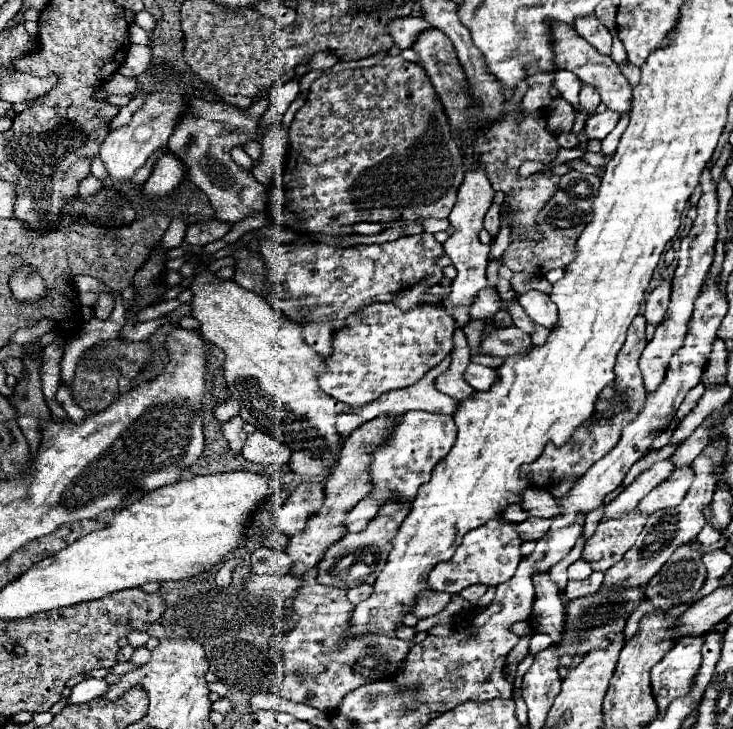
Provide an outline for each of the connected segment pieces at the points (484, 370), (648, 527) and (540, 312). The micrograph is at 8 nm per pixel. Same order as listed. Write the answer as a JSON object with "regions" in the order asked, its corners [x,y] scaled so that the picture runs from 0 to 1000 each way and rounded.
{"regions":[[[[645,497],[637,502],[632,516],[648,535],[664,535],[678,521],[678,513],[675,513],[673,505],[664,505],[664,502],[656,502],[656,499],[645,499]]],[[[951,626],[943,636],[945,647],[948,647],[948,658],[945,667],[940,669],[937,680],[932,683],[932,689],[921,697],[910,697],[910,700],[899,700],[891,702],[883,711],[880,724],[874,727],[866,749],[850,763],[850,768],[844,768],[839,776],[834,776],[825,785],[825,798],[823,807],[834,807],[834,804],[877,804],[885,798],[885,793],[891,793],[891,787],[896,787],[896,782],[913,768],[913,763],[932,746],[943,746],[951,733],[956,730],[956,724],[962,722],[962,705],[959,700],[967,694],[967,689],[973,686],[973,675],[975,675],[975,658],[973,658],[973,639],[967,634],[967,628],[962,626]]],[[[719,398],[716,403],[711,403],[708,417],[714,420],[714,425],[724,439],[730,439],[744,450],[760,442],[760,420],[754,420],[754,414],[749,414],[749,406],[735,398]]]]}

